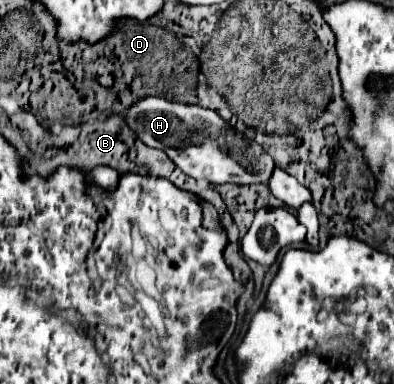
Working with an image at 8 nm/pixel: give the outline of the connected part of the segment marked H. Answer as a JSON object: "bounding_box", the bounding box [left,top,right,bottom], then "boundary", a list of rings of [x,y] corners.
{"bounding_box":[122,97,274,183],"boundary":[[[140,97],[122,113],[128,129],[136,131],[142,143],[164,151],[186,175],[208,183],[268,183],[274,161],[244,133],[230,127],[218,113],[200,105],[168,101],[164,97]]]}

